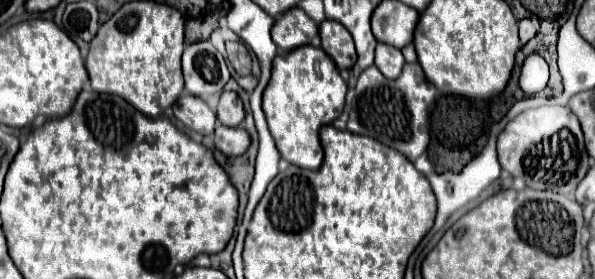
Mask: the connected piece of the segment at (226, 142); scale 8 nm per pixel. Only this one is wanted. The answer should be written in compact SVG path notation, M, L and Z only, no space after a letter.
M218 125L214 133L214 145L228 157L242 155L250 145L250 135L240 127L224 127Z

